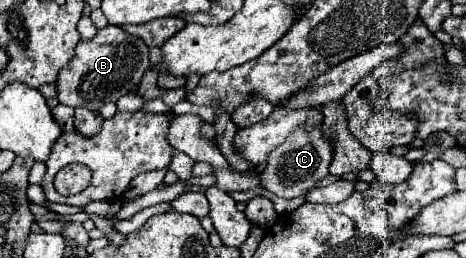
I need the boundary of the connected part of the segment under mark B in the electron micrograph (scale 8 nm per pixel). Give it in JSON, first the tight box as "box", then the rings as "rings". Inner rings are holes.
{"box":[59,26,149,110],"rings":[[[107,26],[103,30],[97,32],[97,36],[89,42],[79,42],[75,48],[75,58],[71,60],[71,64],[67,64],[67,68],[63,68],[59,72],[59,102],[71,108],[91,108],[91,110],[99,110],[109,98],[121,98],[123,94],[129,94],[131,90],[137,88],[137,82],[141,80],[141,76],[149,70],[149,48],[145,46],[145,42],[137,36],[127,34],[123,28],[119,26]]]}

